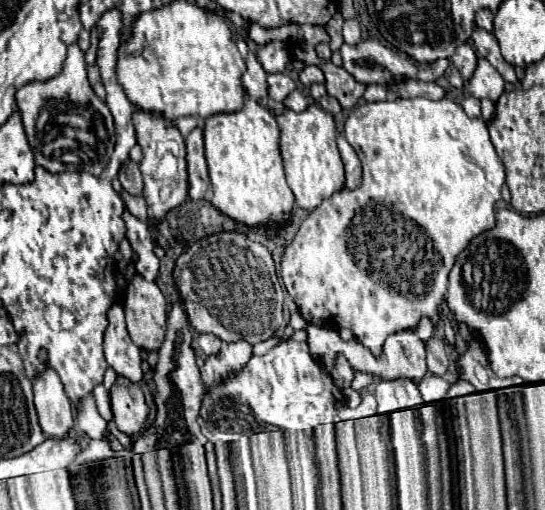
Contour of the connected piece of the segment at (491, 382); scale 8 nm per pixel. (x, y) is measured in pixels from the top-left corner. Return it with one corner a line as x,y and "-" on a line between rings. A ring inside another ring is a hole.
472,340
472,346
464,356
460,356
458,364
462,366
462,380
468,380
472,386
476,386
478,392
482,390
498,390
508,386
518,386
524,380
518,376
512,378
498,378
488,366
488,356
484,346
478,340

